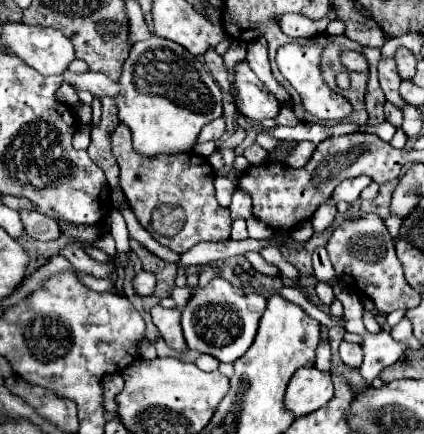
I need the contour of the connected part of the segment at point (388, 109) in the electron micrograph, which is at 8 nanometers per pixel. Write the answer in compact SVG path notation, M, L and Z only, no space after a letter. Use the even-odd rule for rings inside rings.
M384 102L384 114L386 114L386 122L394 124L396 128L402 124L402 118L404 118L404 114L402 114L402 110L400 110L400 108L396 108L394 104L390 104L390 102Z

